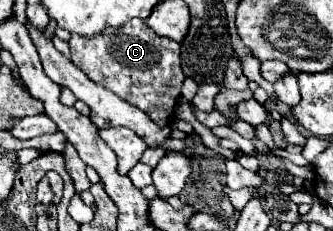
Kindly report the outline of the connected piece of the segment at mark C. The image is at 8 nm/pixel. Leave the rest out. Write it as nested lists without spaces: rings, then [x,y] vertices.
[[[133,18],[121,30],[105,30],[93,40],[73,34],[69,46],[73,64],[93,82],[111,90],[121,100],[141,108],[155,124],[167,126],[173,120],[185,78],[179,58],[181,46],[175,40],[159,38],[141,18]]]

